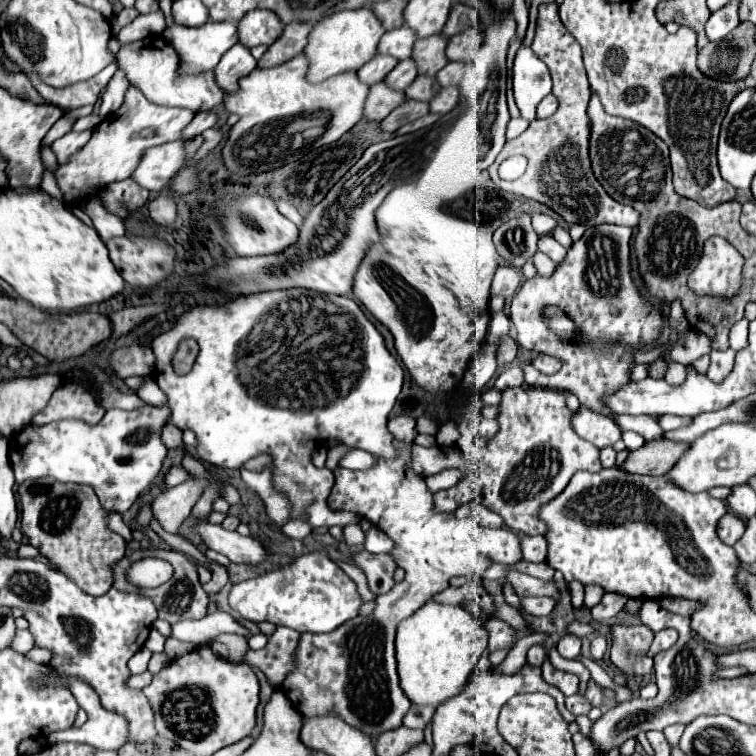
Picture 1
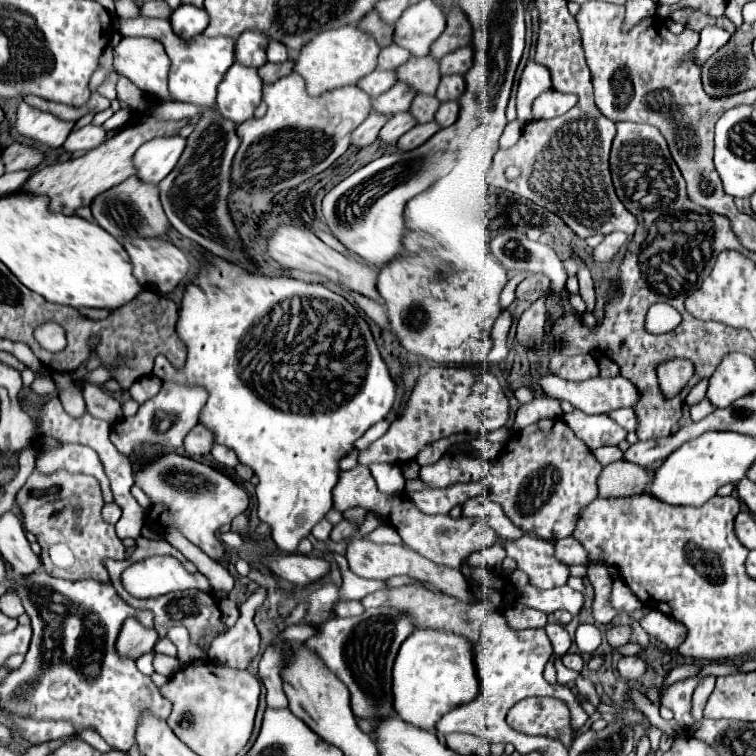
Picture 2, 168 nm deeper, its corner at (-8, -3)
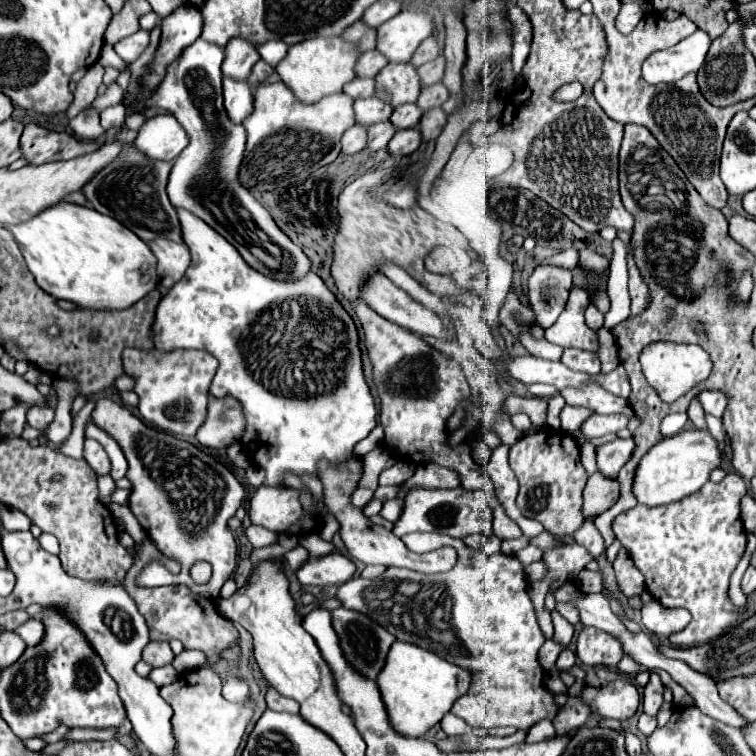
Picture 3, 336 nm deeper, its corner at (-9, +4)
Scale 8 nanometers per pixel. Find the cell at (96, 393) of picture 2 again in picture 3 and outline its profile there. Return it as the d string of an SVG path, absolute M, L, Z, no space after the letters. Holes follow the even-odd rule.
M99 399L91 417L121 445L129 461L127 479L133 483L129 509L159 551L165 557L181 561L181 571L173 583L187 585L196 595L219 599L219 591L231 577L237 561L237 543L227 521L245 499L243 485L217 459L187 441L147 427L119 401ZM197 561L211 563L213 575L209 583L198 585L191 579L189 569Z

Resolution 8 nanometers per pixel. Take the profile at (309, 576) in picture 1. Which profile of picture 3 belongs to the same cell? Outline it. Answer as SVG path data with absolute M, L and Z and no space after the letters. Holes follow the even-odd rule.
M355 489L353 495L351 495L351 505L357 507L357 509L363 509L367 505L367 501L373 497L373 491L371 489Z

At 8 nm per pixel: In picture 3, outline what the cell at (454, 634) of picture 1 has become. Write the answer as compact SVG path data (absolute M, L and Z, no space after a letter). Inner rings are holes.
M395 641L391 645L383 671L377 677L377 685L389 711L393 729L401 735L417 737L425 735L435 723L439 723L443 715L451 711L457 697L467 693L467 689L471 687L471 675L465 669L443 661L443 657L429 649L405 641Z

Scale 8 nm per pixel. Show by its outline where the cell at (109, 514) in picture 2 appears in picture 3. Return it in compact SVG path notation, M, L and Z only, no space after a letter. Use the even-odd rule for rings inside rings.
M109 475L107 477L99 477L99 501L101 503L111 505L113 503L111 495L113 495L115 489L117 489L117 485L115 485L115 481Z

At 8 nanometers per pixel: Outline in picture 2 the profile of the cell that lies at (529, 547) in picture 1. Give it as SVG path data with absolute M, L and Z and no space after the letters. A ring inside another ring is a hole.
M574 536L558 540L554 542L554 546L558 560L562 560L564 564L588 564L588 552Z

